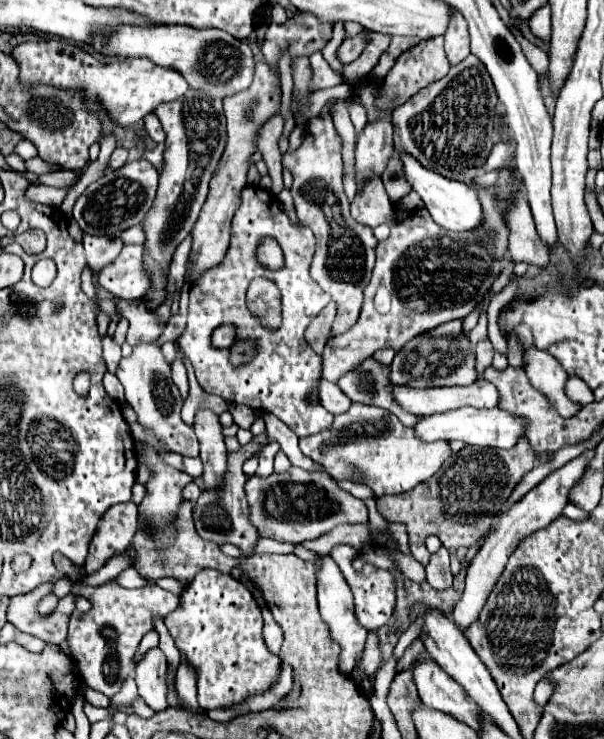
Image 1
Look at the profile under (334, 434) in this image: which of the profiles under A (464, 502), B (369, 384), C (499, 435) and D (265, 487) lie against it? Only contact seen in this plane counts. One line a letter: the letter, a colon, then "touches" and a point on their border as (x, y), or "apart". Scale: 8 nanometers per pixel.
A: touches (418, 483)
B: touches (386, 410)
C: touches (427, 441)
D: touches (329, 473)

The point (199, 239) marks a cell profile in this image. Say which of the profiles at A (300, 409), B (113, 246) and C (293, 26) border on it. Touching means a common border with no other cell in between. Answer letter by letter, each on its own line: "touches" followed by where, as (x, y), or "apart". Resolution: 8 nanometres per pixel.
A: touches (229, 238)
B: apart
C: touches (271, 70)

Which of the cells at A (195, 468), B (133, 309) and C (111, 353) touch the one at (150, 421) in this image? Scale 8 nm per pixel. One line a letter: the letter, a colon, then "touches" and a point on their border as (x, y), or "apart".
A: touches (190, 456)
B: touches (143, 340)
C: touches (118, 365)

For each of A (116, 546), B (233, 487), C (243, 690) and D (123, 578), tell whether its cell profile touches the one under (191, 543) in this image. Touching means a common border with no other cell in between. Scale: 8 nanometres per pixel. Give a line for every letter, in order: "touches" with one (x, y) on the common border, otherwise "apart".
A: touches (134, 535)
B: touches (196, 528)
C: touches (205, 568)
D: touches (140, 574)

